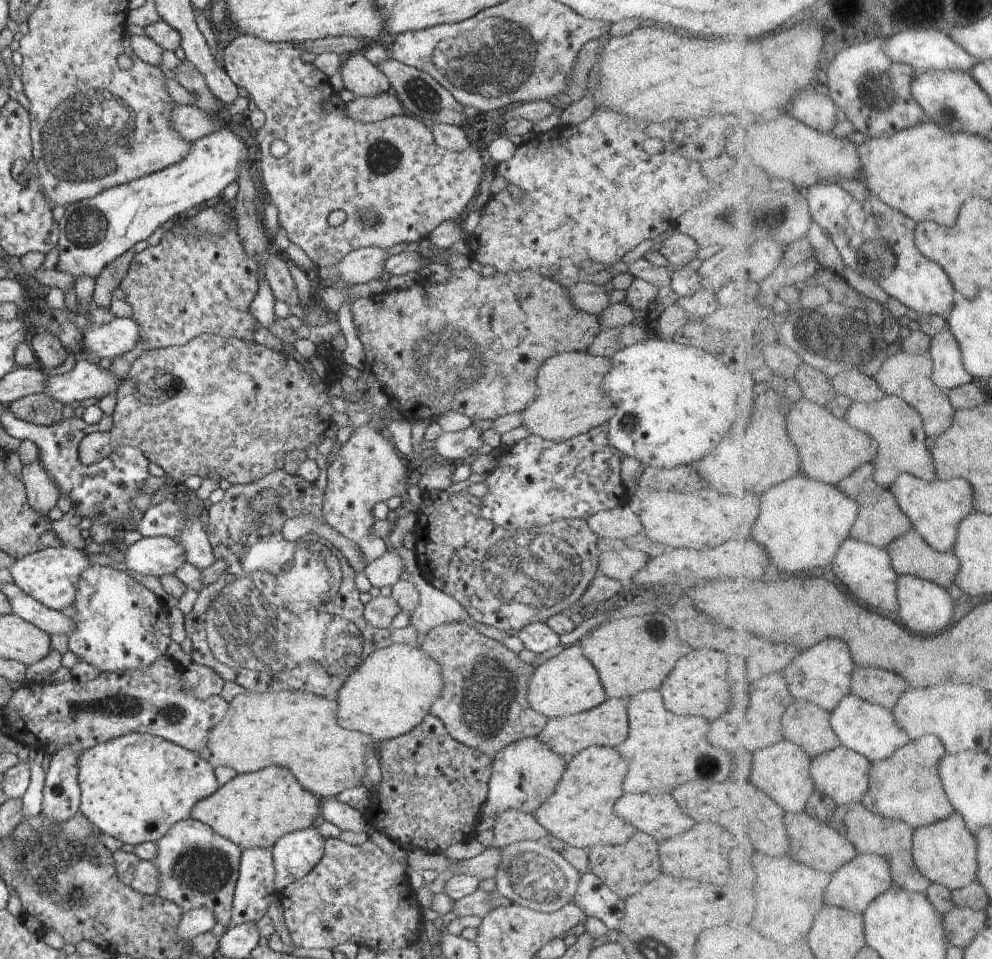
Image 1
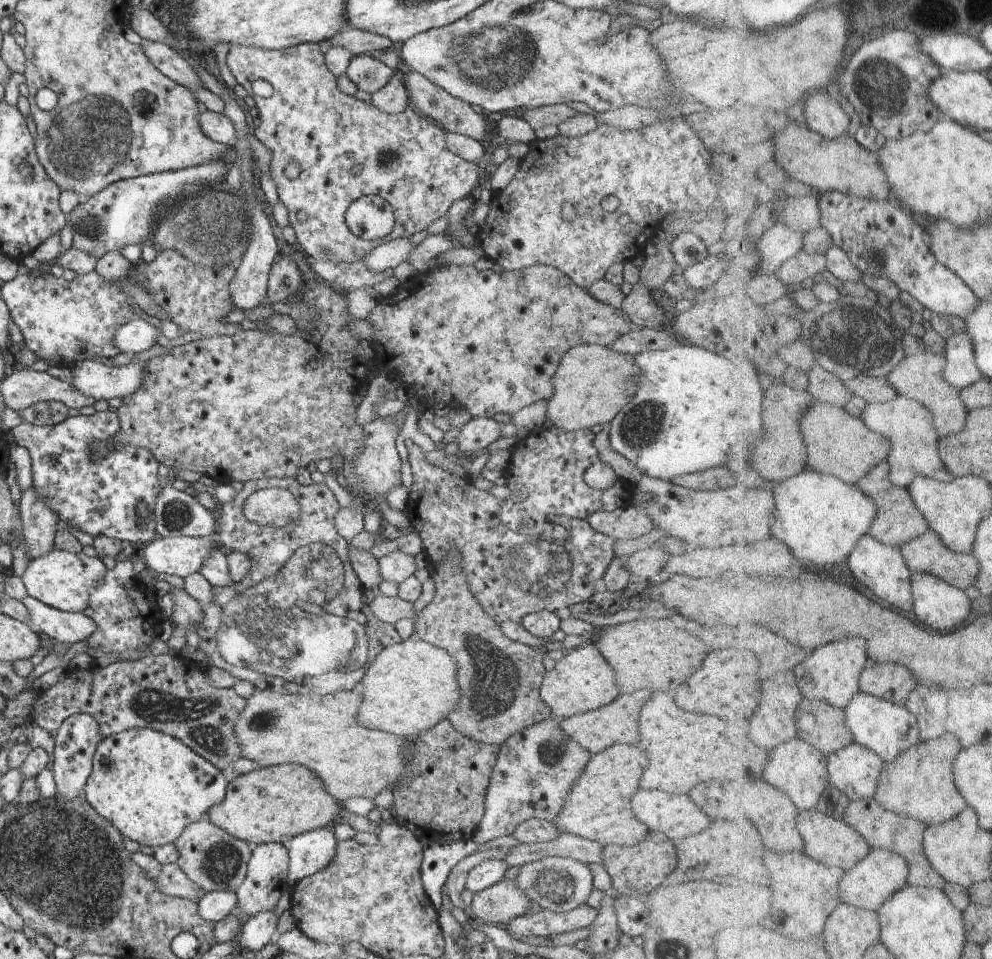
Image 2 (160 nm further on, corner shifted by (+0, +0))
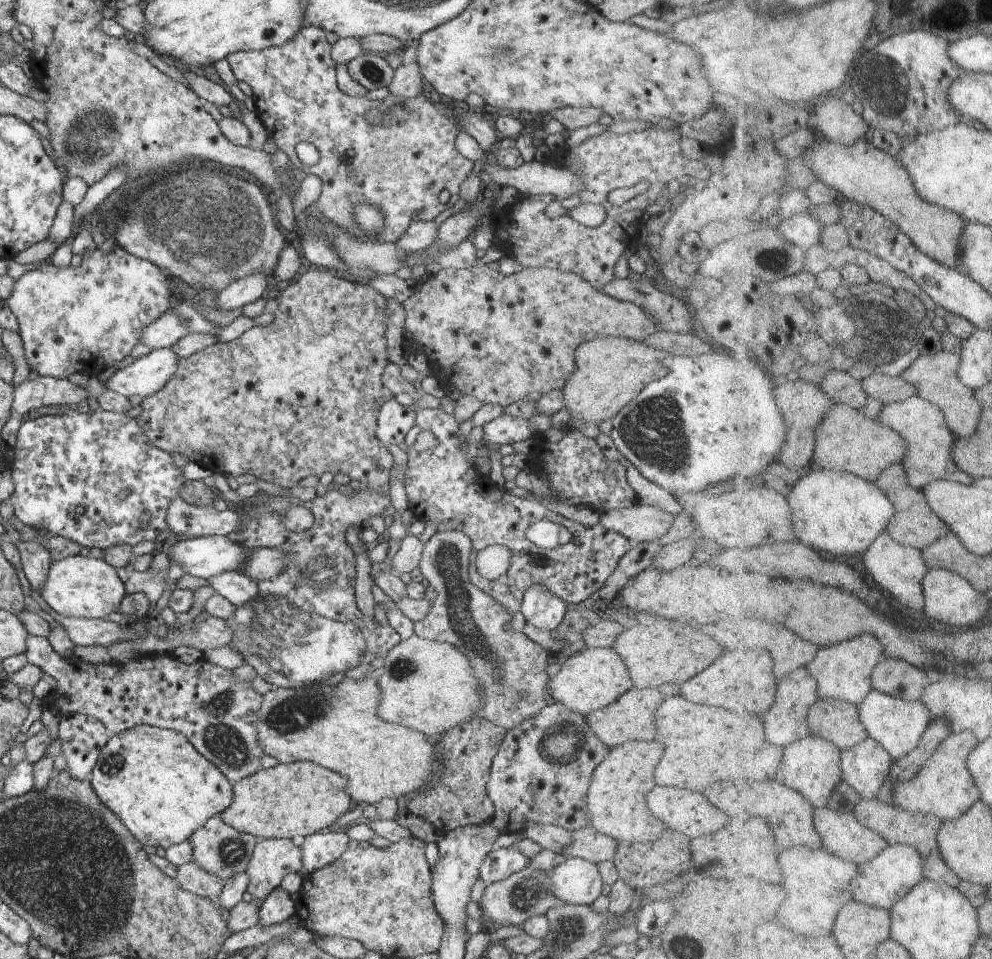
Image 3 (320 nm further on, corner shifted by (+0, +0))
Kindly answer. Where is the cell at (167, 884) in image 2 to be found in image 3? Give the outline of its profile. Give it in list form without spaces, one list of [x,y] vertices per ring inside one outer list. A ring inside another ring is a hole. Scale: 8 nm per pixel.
[[[196,862],[180,865],[177,870],[176,880],[183,889],[199,897],[208,897],[212,901],[218,900],[226,884],[220,877],[206,872]]]

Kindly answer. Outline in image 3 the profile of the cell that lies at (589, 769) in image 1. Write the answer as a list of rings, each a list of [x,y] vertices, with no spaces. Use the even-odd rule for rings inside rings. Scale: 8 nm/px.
[[[628,742],[614,748],[594,769],[586,802],[591,826],[619,842],[654,842],[662,836],[664,824],[648,810],[646,794],[656,786],[652,774],[662,760],[662,744]]]

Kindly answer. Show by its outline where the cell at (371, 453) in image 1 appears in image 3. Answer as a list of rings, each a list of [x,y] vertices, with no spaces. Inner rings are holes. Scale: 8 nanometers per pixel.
[[[392,397],[382,404],[377,416],[377,437],[384,442],[399,445],[416,420],[416,411],[411,405]]]

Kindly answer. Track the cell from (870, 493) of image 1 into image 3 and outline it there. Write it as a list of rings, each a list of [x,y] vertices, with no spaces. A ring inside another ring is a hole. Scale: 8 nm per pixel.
[[[898,463],[890,467],[884,476],[878,481],[890,498],[898,504],[897,518],[889,528],[890,532],[905,545],[918,547],[926,550],[932,545],[935,545],[944,537],[950,536],[954,533],[953,528],[940,516],[938,511],[931,505],[929,496],[925,489],[921,489],[910,484],[910,476],[908,476],[908,467],[906,463]]]

